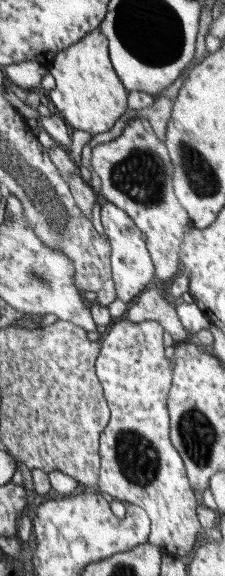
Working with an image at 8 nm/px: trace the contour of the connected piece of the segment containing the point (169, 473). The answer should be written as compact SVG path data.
M126 319L116 323L116 325L108 328L108 331L101 338L101 348L99 356L96 358L95 370L99 380L101 381L101 386L103 387L103 394L107 404L109 405L111 411L111 418L104 428L104 431L99 437L99 448L98 453L100 455L100 473L99 473L99 489L112 495L113 498L120 500L123 503L133 503L138 507L141 507L151 519L151 530L149 533L149 542L156 547L159 547L164 553L174 555L175 557L184 557L186 553L190 553L194 549L194 544L199 536L204 536L202 526L198 522L196 515L196 507L198 506L198 499L194 494L195 489L190 485L184 461L180 459L180 455L175 451L175 447L172 445L172 440L170 439L170 420L169 420L169 409L167 406L169 388L171 387L171 381L173 376L173 363L171 359L164 356L164 331L165 329L160 325L160 323L154 321L144 321L141 323L130 323Z

